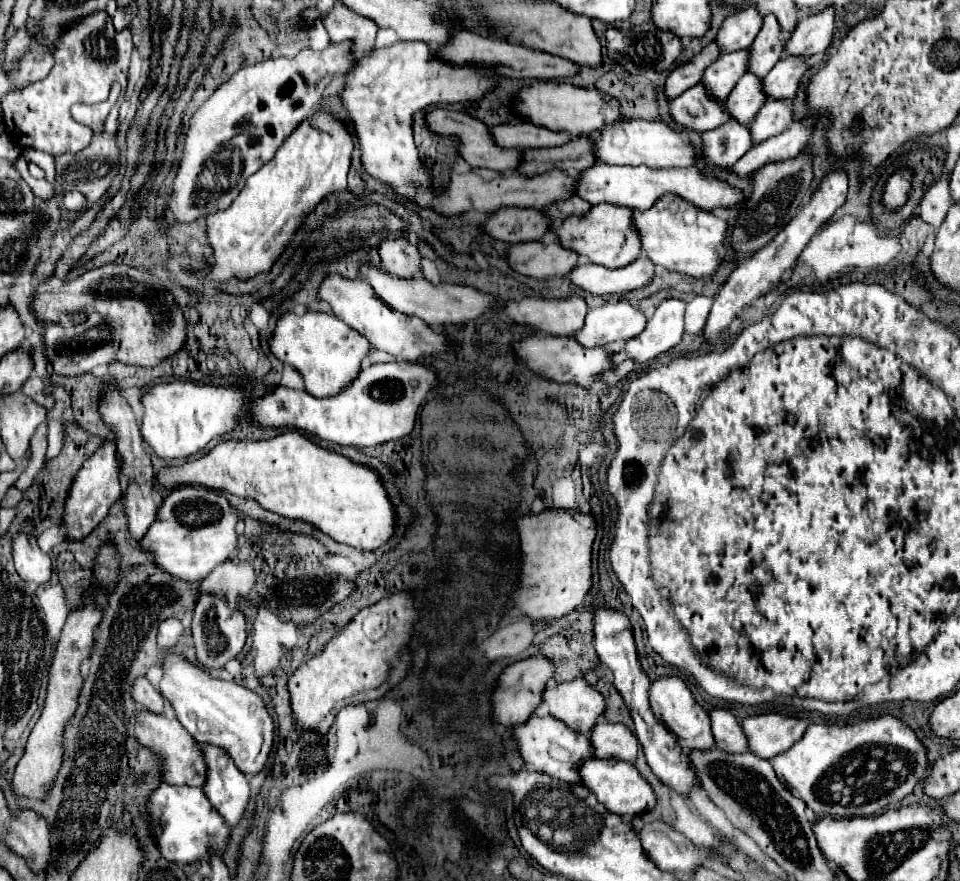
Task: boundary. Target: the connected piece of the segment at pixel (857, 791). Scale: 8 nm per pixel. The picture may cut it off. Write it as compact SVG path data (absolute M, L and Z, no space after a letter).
M886 714L880 718L860 720L848 726L836 724L810 724L804 736L784 754L772 760L776 776L786 784L786 788L800 800L806 802L816 816L832 816L832 818L852 818L852 816L876 816L890 806L904 800L914 786L924 778L928 762L926 750L916 738L916 734L898 718Z

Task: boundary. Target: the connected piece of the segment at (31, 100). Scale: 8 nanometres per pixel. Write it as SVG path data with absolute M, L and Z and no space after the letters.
M98 12L70 26L58 40L56 50L52 48L56 62L52 72L40 82L34 82L22 90L6 94L6 98L2 100L4 124L10 138L22 148L36 148L48 152L50 156L66 152L76 154L84 150L90 144L94 132L72 118L70 106L76 102L82 104L104 102L110 94L112 82L120 82L122 86L126 86L126 72L132 50L134 46L130 30L114 32L112 20L104 12Z

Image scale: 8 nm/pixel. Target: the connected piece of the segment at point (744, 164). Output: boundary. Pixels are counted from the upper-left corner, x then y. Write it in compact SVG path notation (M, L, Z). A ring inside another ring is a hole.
M806 118L802 122L792 122L788 130L784 130L782 134L750 148L736 166L732 166L732 172L736 176L748 178L754 172L758 172L760 166L770 164L770 162L780 162L780 160L790 160L792 156L796 156L808 142L808 138L812 136L812 126L814 126L814 118Z

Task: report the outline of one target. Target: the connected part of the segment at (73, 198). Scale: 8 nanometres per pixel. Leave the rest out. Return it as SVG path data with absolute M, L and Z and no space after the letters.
M64 192L62 204L66 210L74 210L74 212L82 212L88 206L86 198L80 192Z

